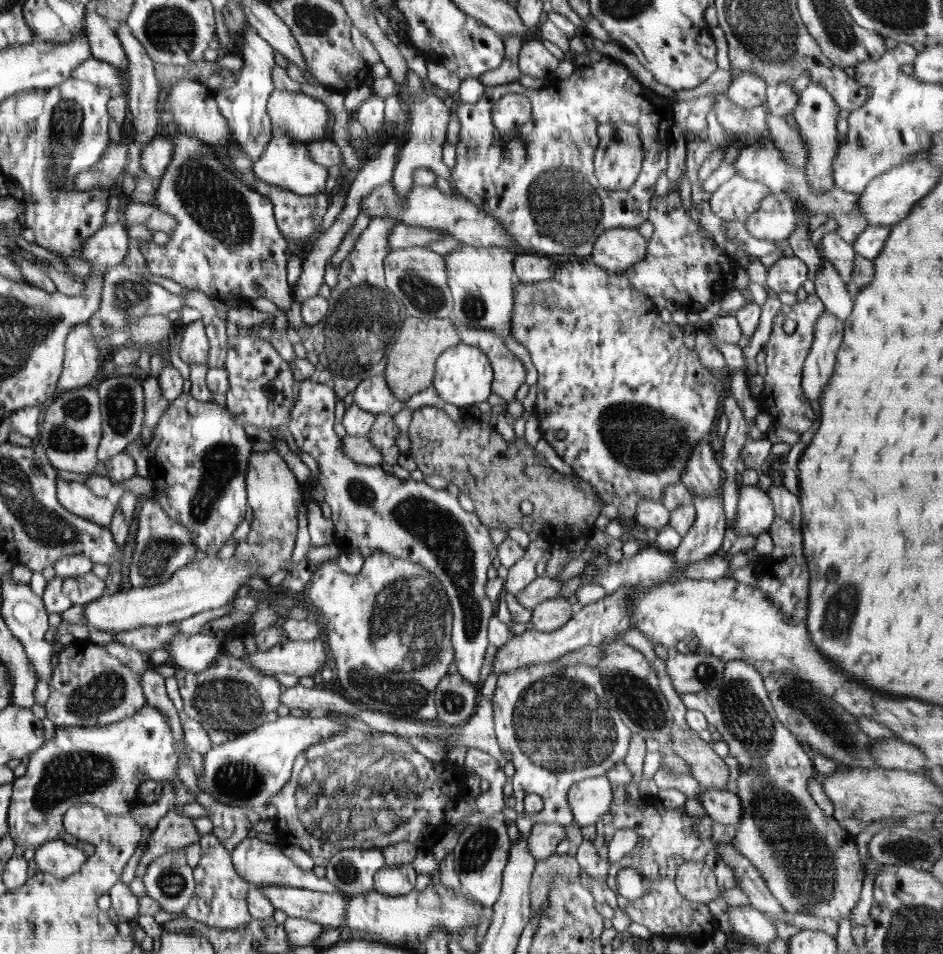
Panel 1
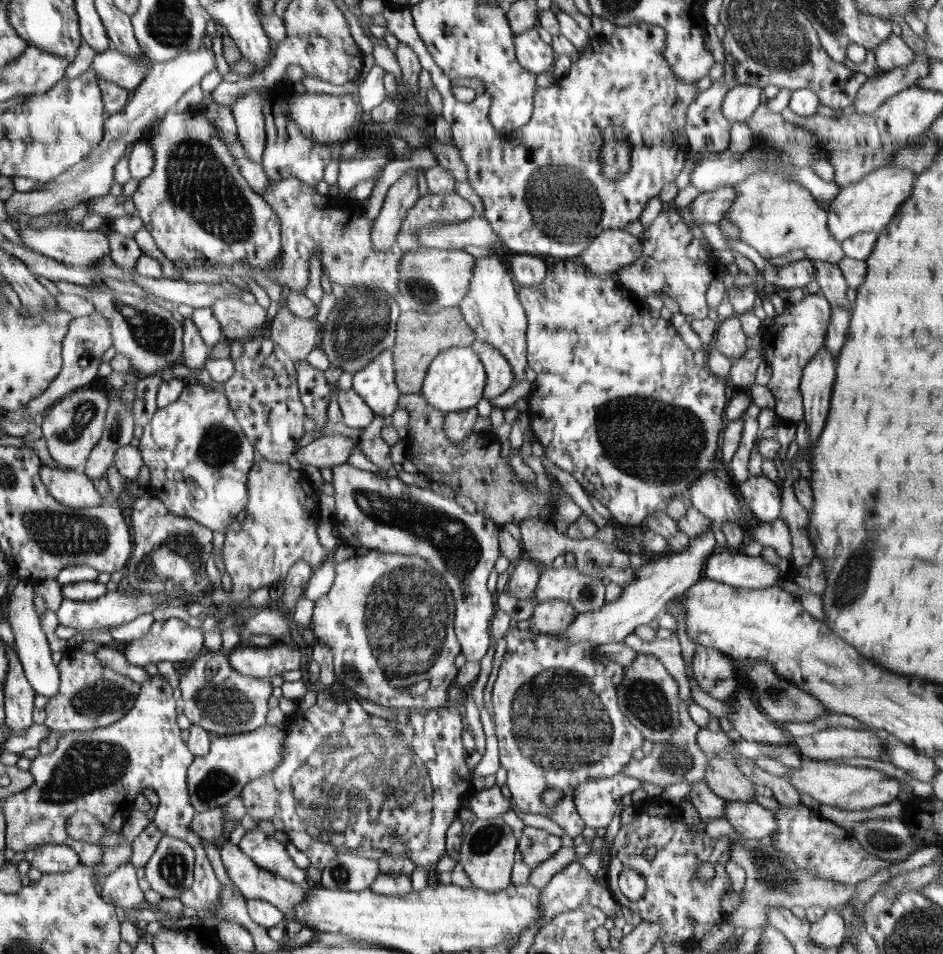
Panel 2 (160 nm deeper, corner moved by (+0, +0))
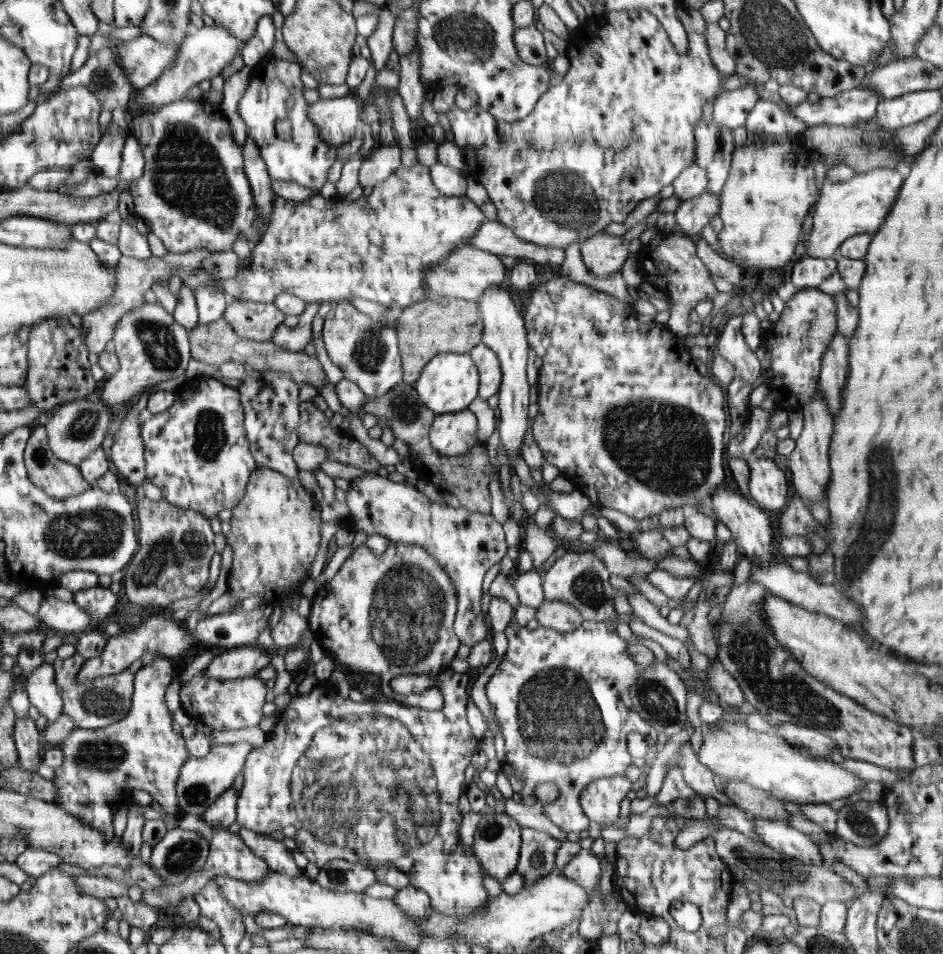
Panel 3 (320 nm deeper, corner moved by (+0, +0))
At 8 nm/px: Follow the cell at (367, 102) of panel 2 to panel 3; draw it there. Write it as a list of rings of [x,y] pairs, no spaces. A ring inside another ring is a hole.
[[[382,6],[377,17],[377,29],[367,38],[367,44],[370,48],[371,60],[374,62],[375,69],[377,72],[385,72],[386,61],[393,50],[395,16],[387,6]]]

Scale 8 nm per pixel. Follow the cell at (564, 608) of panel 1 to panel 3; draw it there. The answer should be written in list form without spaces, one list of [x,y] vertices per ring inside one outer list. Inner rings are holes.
[[[544,601],[536,611],[540,625],[558,632],[573,631],[583,623],[580,611],[562,601]]]

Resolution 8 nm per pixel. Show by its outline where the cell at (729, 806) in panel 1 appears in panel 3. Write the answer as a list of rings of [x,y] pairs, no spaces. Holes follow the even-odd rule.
[[[750,818],[754,824],[754,832],[758,834],[758,838],[764,845],[788,857],[794,857],[806,865],[822,867],[820,848],[809,836],[782,821]]]

